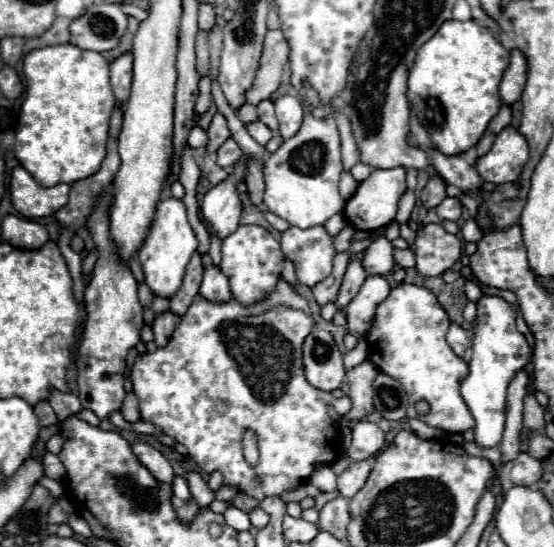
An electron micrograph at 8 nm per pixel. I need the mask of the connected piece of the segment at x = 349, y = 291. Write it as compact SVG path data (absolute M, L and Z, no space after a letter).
M364 250L358 252L350 264L348 264L348 270L346 270L346 276L344 276L344 282L340 286L340 292L338 292L338 298L336 298L336 306L338 308L346 308L348 302L358 294L360 286L364 284L368 272L362 268L362 256L364 256Z

